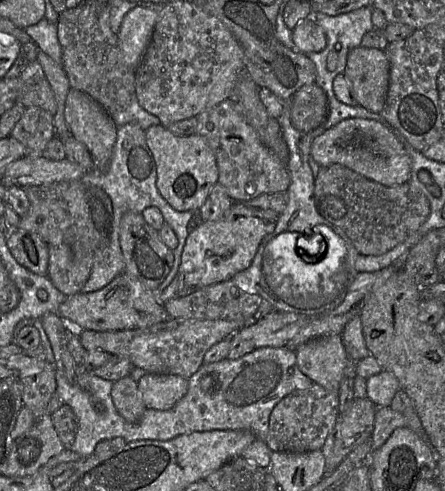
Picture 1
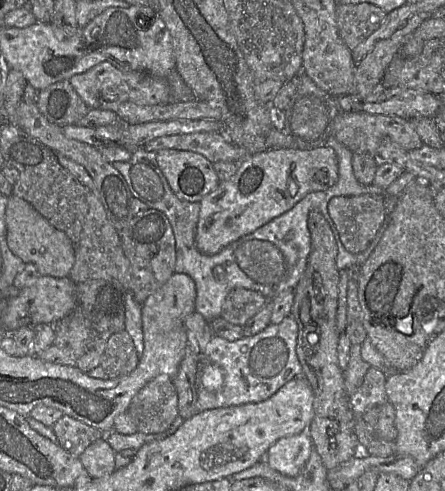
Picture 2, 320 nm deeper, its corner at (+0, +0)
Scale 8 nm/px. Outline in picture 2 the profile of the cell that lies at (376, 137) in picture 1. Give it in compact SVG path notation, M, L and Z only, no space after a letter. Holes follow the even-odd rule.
M325 145L313 149L274 148L247 154L237 172L200 201L195 243L205 255L214 255L230 243L248 235L289 211L308 193L326 190L338 180L335 151Z

